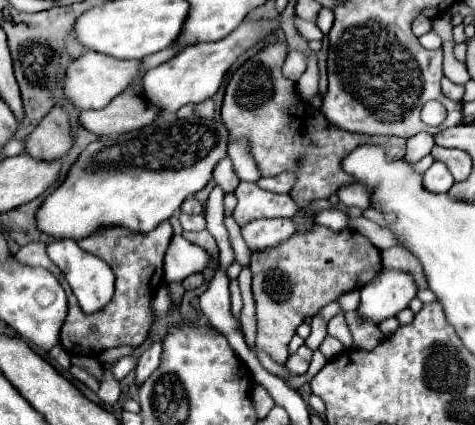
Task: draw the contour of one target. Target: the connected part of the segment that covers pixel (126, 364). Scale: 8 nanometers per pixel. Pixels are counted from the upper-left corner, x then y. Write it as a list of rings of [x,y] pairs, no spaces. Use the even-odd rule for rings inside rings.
[[[124,356],[124,358],[120,358],[120,360],[112,366],[112,376],[114,376],[116,380],[122,380],[134,366],[136,366],[136,358],[134,358],[134,356]]]

